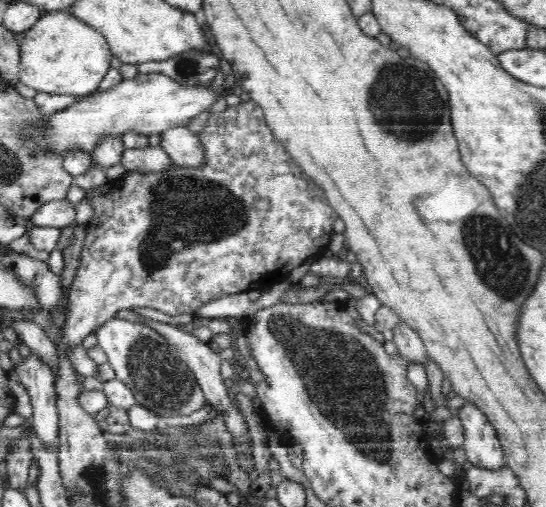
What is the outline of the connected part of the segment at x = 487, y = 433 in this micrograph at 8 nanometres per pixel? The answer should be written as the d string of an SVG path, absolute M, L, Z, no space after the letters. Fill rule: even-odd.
M468 400L456 415L461 419L464 428L465 440L462 447L467 456L467 466L494 471L506 466L496 428L488 422L486 414Z

